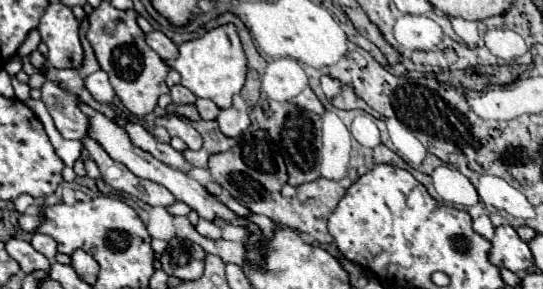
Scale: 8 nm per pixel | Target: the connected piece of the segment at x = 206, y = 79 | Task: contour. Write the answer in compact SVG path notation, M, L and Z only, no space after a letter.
M222 24L208 30L196 40L180 44L180 56L168 62L170 68L178 70L182 76L182 86L200 98L210 98L218 108L230 108L232 96L238 94L246 80L246 56L242 42L238 38L234 24Z

